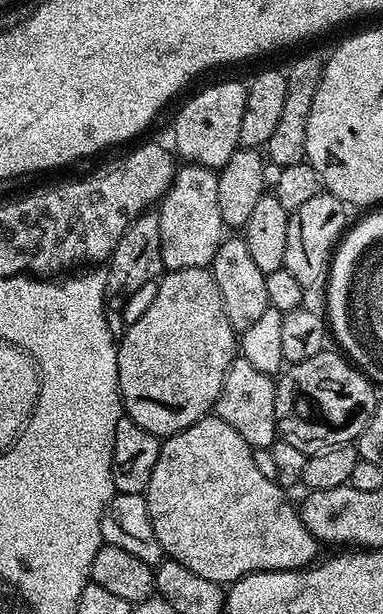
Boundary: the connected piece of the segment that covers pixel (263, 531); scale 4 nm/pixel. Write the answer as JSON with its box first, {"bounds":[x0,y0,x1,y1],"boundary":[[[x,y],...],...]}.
{"bounds":[146,416,322,584],"boundary":[[[215,416],[198,420],[190,424],[190,428],[177,434],[171,434],[169,438],[161,441],[158,464],[154,464],[154,472],[150,476],[150,484],[146,491],[150,520],[154,524],[154,536],[158,536],[158,544],[163,548],[167,557],[172,558],[178,564],[186,564],[190,572],[198,572],[198,576],[206,576],[206,580],[231,584],[244,578],[247,574],[257,574],[259,570],[302,570],[317,561],[316,553],[322,549],[321,543],[308,531],[306,524],[301,520],[297,507],[288,503],[288,498],[284,495],[287,494],[285,487],[271,478],[262,476],[262,471],[254,464],[252,452],[253,447],[248,446],[246,440],[242,440],[242,436],[238,436],[238,432],[234,432],[234,428],[226,424],[226,420]]]}

